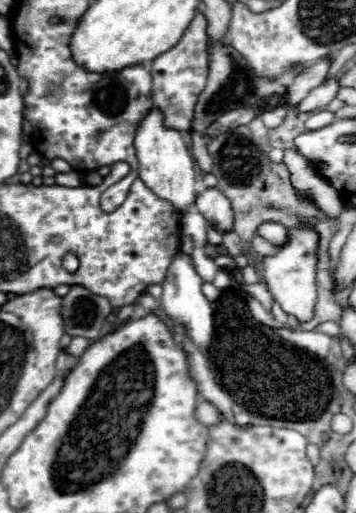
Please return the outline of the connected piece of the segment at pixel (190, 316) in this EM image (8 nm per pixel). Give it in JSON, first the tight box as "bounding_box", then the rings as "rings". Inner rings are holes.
{"bounding_box":[161,251,215,355],"rings":[[[177,251],[173,255],[173,259],[171,259],[171,265],[167,269],[167,277],[163,281],[161,305],[163,305],[163,311],[169,315],[169,319],[175,325],[181,325],[185,329],[185,335],[195,345],[199,345],[199,349],[205,355],[209,355],[209,347],[211,347],[213,335],[215,335],[215,321],[213,321],[214,309],[209,299],[203,295],[201,285],[203,285],[203,279],[197,275],[191,255],[187,255],[183,251]]]}

